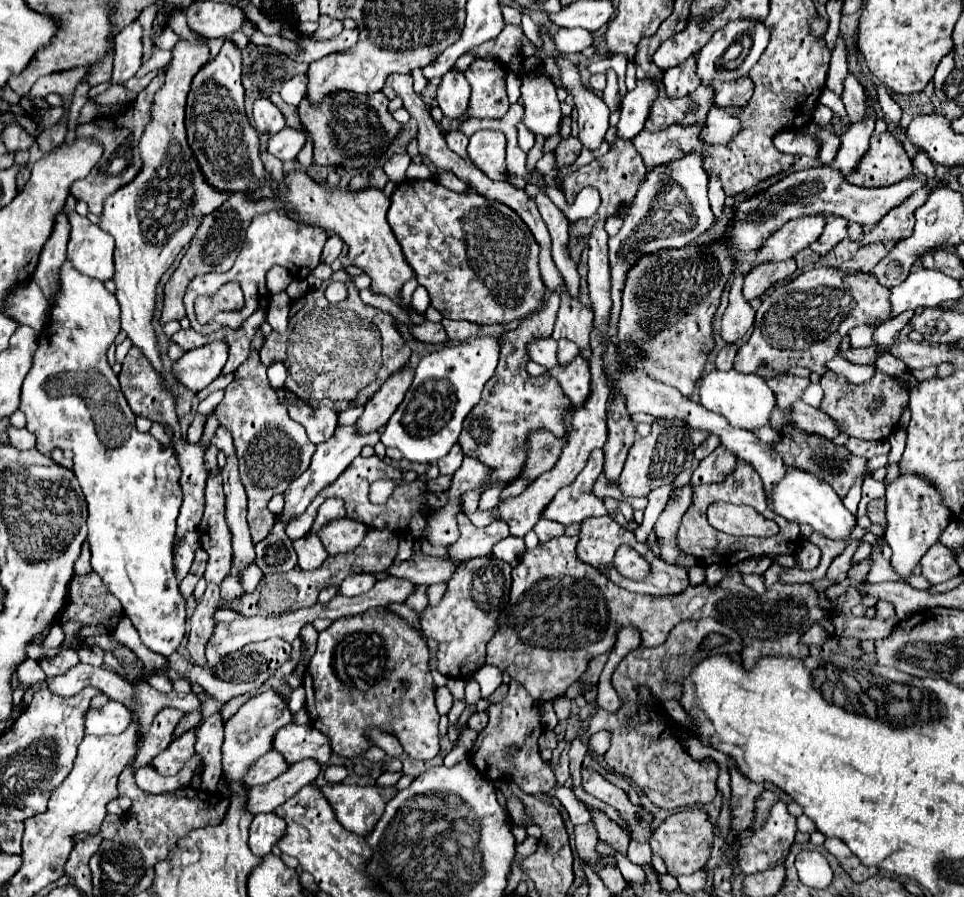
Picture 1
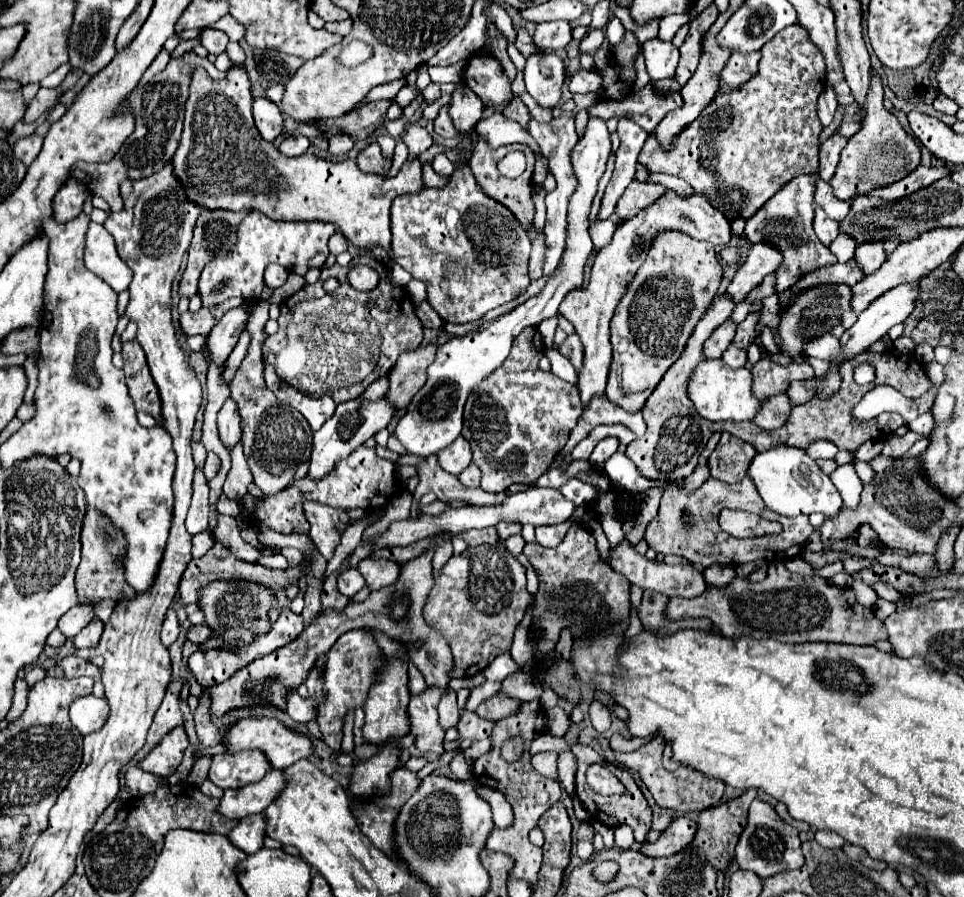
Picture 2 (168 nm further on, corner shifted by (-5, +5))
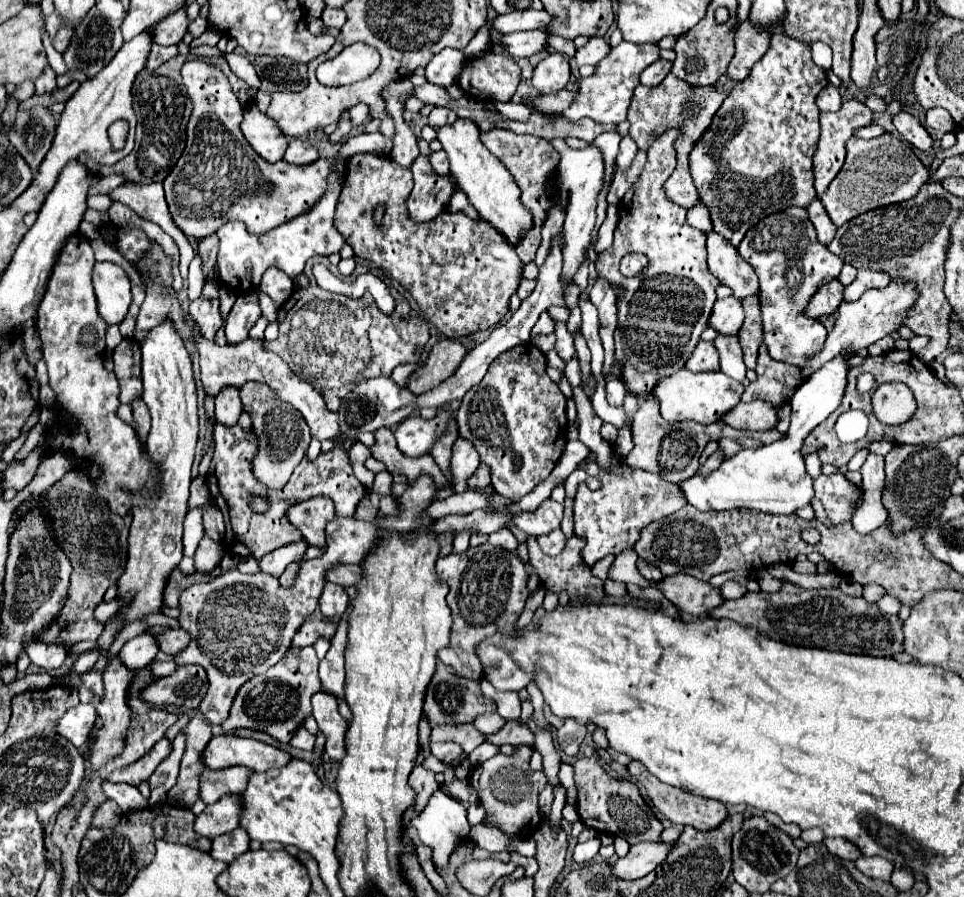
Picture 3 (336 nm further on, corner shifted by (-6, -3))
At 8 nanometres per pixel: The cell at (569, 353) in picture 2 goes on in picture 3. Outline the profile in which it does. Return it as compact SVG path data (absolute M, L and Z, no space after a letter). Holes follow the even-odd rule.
M556 321L556 329L554 329L554 335L556 335L556 345L554 345L554 351L560 355L562 361L570 361L572 355L574 355L574 337L570 335L568 327L564 321Z

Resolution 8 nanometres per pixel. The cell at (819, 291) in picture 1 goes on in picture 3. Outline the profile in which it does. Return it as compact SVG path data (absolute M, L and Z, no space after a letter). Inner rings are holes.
M718 335L714 339L714 345L716 345L716 351L720 355L720 371L732 379L744 379L746 366L738 335Z

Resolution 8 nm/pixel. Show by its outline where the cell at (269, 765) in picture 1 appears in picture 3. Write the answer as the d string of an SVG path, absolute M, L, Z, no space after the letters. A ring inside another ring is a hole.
M226 767L226 769L204 769L200 773L200 799L210 805L216 803L222 795L242 793L252 775L246 767Z

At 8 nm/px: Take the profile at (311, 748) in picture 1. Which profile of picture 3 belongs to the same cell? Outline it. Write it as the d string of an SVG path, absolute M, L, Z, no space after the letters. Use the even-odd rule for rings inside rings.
M234 735L212 737L204 749L204 767L224 769L232 765L244 765L252 771L268 771L282 767L290 759L288 753L256 739L242 739Z

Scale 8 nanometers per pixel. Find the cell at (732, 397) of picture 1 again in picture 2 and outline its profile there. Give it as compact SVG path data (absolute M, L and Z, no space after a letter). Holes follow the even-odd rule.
M709 359L695 367L689 381L689 397L697 407L697 413L709 421L749 421L759 413L761 401L755 399L751 389L751 371L731 369L723 359Z

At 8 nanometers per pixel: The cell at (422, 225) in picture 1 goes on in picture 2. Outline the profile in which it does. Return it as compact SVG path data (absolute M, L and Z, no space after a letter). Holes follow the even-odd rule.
M459 165L443 189L401 195L391 207L391 259L413 277L425 281L429 305L449 323L469 323L487 311L513 301L523 293L531 279L527 273L531 241L515 215L499 201L491 199L475 181L469 165Z

